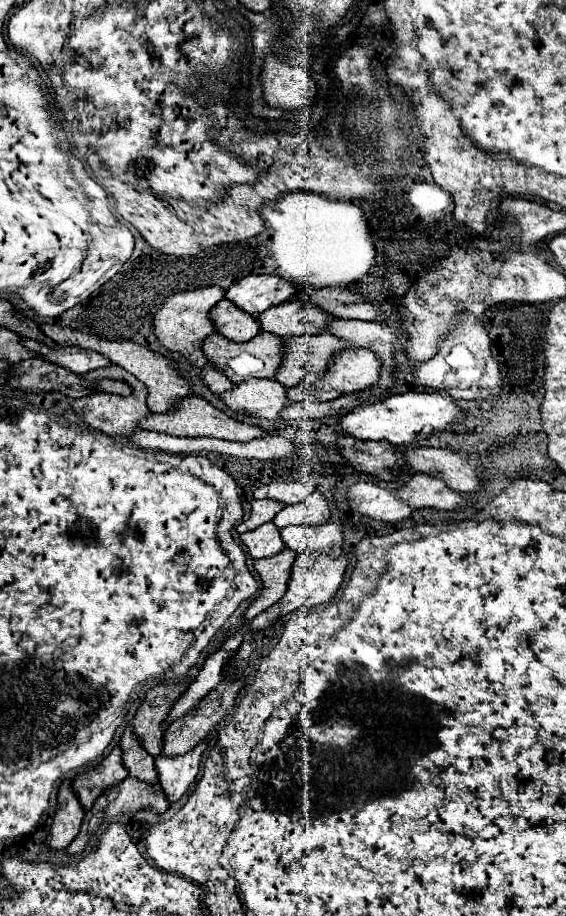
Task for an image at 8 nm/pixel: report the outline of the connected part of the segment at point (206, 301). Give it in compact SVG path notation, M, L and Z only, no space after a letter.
M201 287L201 289L193 289L193 291L179 291L175 295L169 295L159 311L155 313L153 317L153 333L157 337L157 343L161 347L165 347L167 351L173 351L173 353L179 353L183 355L193 367L199 369L199 375L201 375L201 383L211 389L213 393L223 393L227 389L233 387L233 383L223 375L219 373L219 369L215 369L213 365L209 365L209 361L203 357L201 353L201 343L207 335L215 333L215 327L209 319L209 311L215 307L217 301L223 299L223 289L221 287Z

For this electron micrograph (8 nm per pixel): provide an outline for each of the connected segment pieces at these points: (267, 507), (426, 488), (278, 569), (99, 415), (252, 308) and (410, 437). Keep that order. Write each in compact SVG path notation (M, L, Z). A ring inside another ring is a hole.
M261 499L261 501L251 501L251 517L241 523L237 527L239 533L245 533L245 531L253 531L257 529L259 525L271 521L285 505L281 505L279 501L273 501L273 499Z
M425 473L411 475L411 479L401 489L397 489L397 495L403 501L409 501L413 509L421 509L421 507L459 509L465 501L461 493L455 493L441 479L429 477Z
M283 549L275 557L255 559L255 571L261 577L263 587L261 587L257 599L245 609L245 613L243 613L245 621L251 621L253 617L257 617L261 611L265 611L267 607L271 607L273 603L277 603L283 597L293 561L295 561L295 553L291 549Z
M111 365L111 367L105 367L105 369L93 369L85 375L81 375L83 381L95 385L99 383L101 379L113 379L113 381L123 381L131 387L131 393L129 395L115 395L115 393L101 393L101 391L91 391L89 395L85 397L79 397L79 399L73 399L71 401L71 409L77 417L81 417L89 427L97 429L97 431L103 431L107 435L131 435L135 429L137 429L137 421L143 419L149 409L147 409L147 403L145 403L145 385L141 381L137 381L137 377L133 377L131 373L127 373L125 369L117 367L117 365Z
M249 275L225 289L225 299L247 313L261 313L271 305L297 297L297 287L279 275Z
M409 391L401 395L391 395L373 405L359 405L351 409L347 415L339 417L339 425L347 435L361 441L389 441L393 445L411 445L415 439L421 437L421 431L425 427L431 427L433 431L443 431L457 417L459 407L449 395Z

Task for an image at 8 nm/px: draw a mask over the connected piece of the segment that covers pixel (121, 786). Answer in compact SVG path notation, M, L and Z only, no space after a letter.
M127 777L125 781L121 781L121 783L113 785L113 787L109 787L109 791L105 791L105 793L93 803L93 807L85 813L85 819L83 819L83 825L81 825L79 835L73 839L73 843L67 847L67 851L73 853L73 855L79 855L79 853L85 849L85 845L89 843L89 835L93 835L93 833L101 827L101 823L107 821L107 819L113 819L113 817L117 817L117 815L135 813L135 811L139 811L139 809L151 809L151 811L163 813L163 811L169 809L169 805L171 805L171 803L167 801L167 797L165 797L165 793L163 793L163 789L161 789L159 783L157 783L157 785L149 785L149 783L143 783L143 781L135 779L135 777Z

